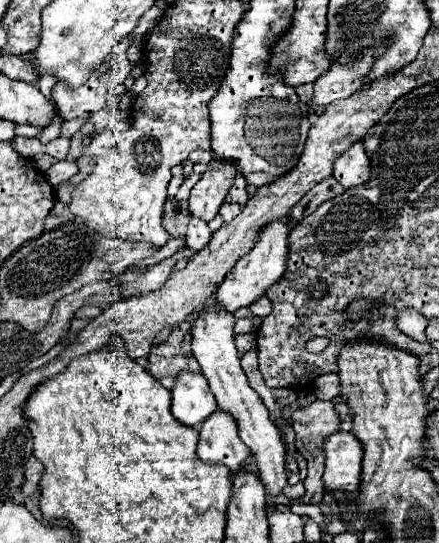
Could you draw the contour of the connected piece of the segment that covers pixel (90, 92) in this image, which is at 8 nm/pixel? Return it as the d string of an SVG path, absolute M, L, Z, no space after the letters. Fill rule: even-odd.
M119 53L111 55L111 59L105 61L97 71L93 71L87 83L77 89L67 89L65 83L57 83L53 87L53 101L59 117L63 121L77 117L83 119L103 109L109 99L109 91L123 83L131 69L133 65L129 63L127 55Z

